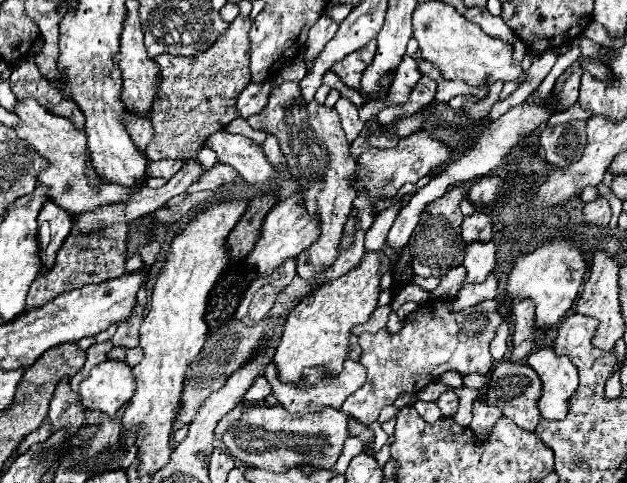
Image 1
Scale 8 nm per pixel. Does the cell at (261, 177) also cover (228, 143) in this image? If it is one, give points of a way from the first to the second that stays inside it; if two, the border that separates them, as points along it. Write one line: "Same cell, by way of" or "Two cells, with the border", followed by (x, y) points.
Same cell, by way of (256, 155)

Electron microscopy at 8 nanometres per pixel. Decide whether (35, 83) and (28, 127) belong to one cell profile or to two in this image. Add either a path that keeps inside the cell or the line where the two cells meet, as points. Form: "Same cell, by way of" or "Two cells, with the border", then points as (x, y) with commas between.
Two cells, with the border (18, 101), (25, 100), (28, 97), (34, 98), (42, 107), (49, 110), (51, 114), (71, 119), (77, 125), (77, 128), (84, 129)

